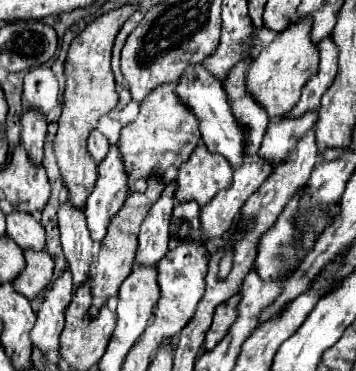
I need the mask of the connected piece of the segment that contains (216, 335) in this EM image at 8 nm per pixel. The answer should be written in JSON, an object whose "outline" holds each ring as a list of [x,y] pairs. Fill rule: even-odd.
{"outline":[[[234,294],[230,300],[226,300],[224,304],[220,304],[214,312],[214,322],[206,334],[206,340],[204,340],[204,350],[212,350],[228,332],[228,328],[234,324],[236,320],[236,308],[238,308],[238,302],[240,302],[240,296]]]}

